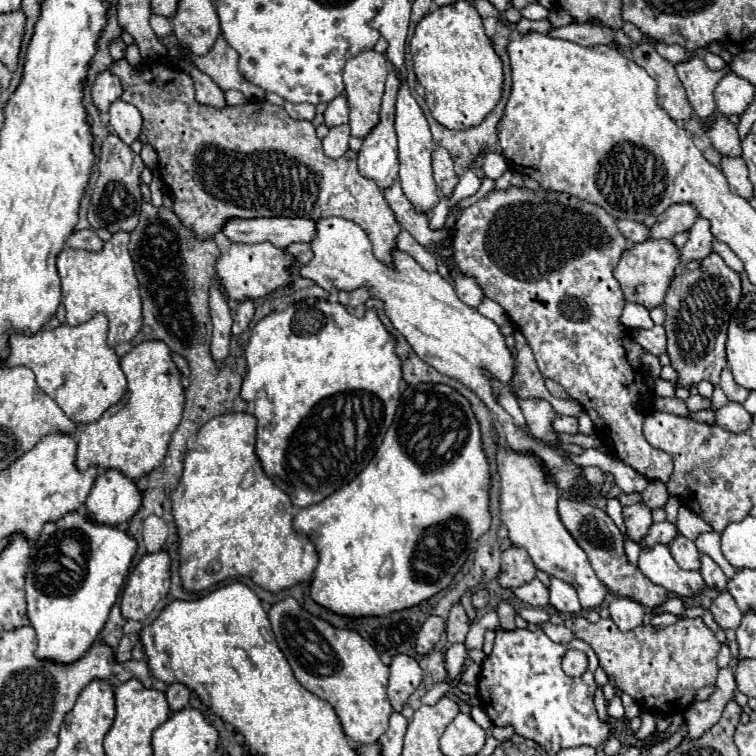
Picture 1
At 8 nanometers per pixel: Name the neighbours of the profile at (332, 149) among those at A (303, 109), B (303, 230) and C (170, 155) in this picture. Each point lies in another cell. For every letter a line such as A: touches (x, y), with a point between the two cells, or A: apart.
A: apart
B: apart
C: touches (330, 156)

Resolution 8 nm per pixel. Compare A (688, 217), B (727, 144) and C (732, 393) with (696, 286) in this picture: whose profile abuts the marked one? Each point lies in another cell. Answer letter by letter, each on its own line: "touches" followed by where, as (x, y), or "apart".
A: apart
B: apart
C: touches (720, 375)

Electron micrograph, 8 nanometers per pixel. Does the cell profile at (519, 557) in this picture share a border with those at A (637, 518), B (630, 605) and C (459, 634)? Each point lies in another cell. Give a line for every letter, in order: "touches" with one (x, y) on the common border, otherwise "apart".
A: apart
B: apart
C: apart

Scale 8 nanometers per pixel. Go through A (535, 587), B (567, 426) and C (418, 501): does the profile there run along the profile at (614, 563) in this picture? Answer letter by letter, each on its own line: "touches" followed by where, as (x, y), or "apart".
A: apart
B: apart
C: apart

